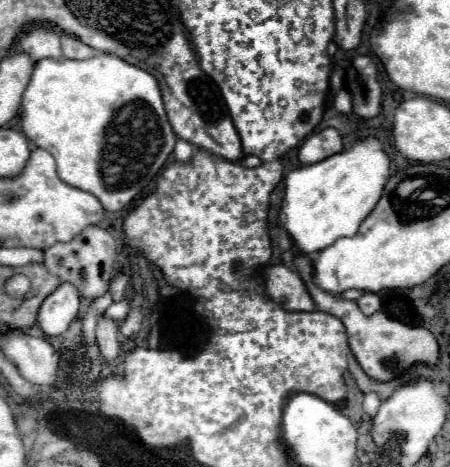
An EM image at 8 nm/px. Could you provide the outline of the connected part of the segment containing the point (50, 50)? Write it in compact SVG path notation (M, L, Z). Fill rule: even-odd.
M38 27L34 31L30 31L28 35L20 37L20 47L24 53L30 55L32 61L40 61L40 59L62 59L62 51L60 51L60 37L44 27Z

